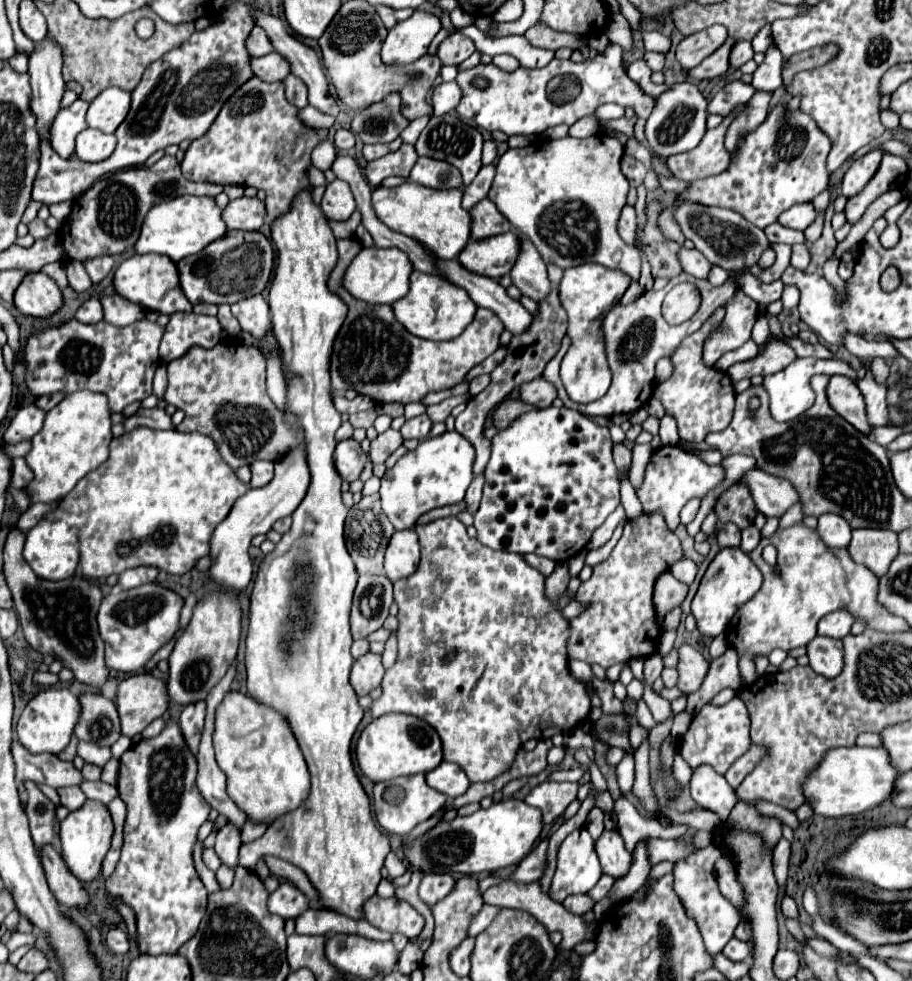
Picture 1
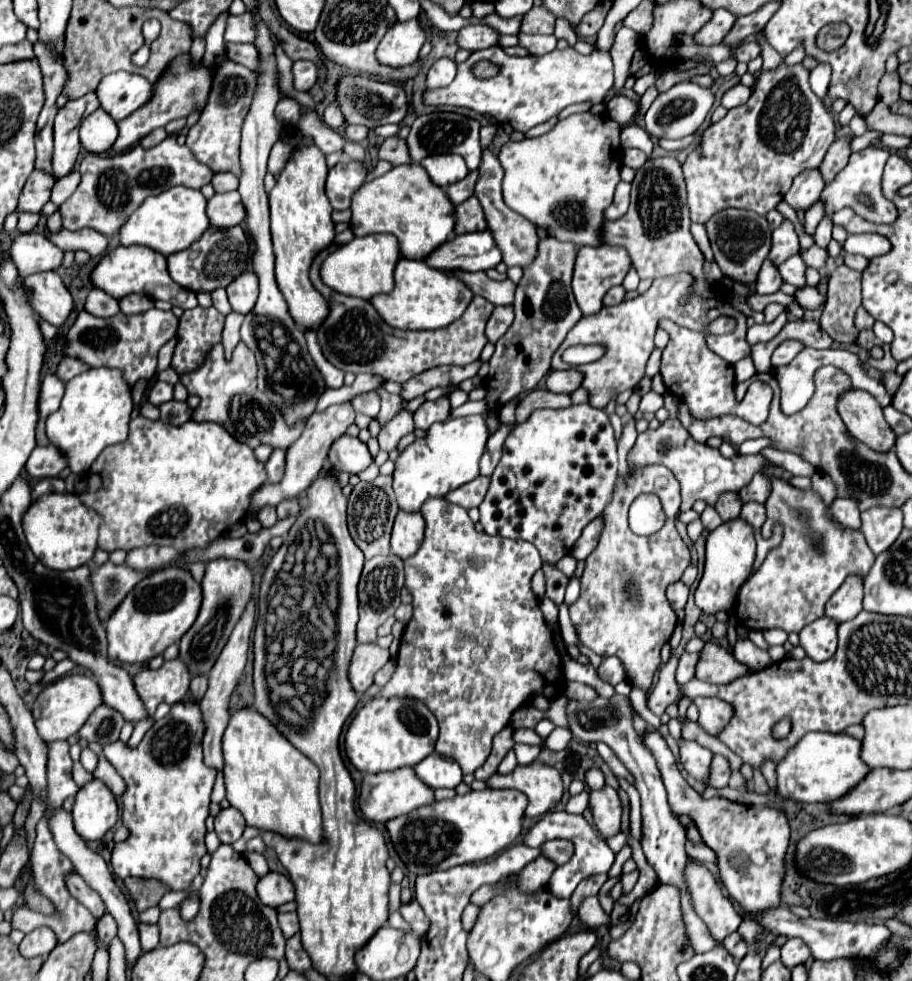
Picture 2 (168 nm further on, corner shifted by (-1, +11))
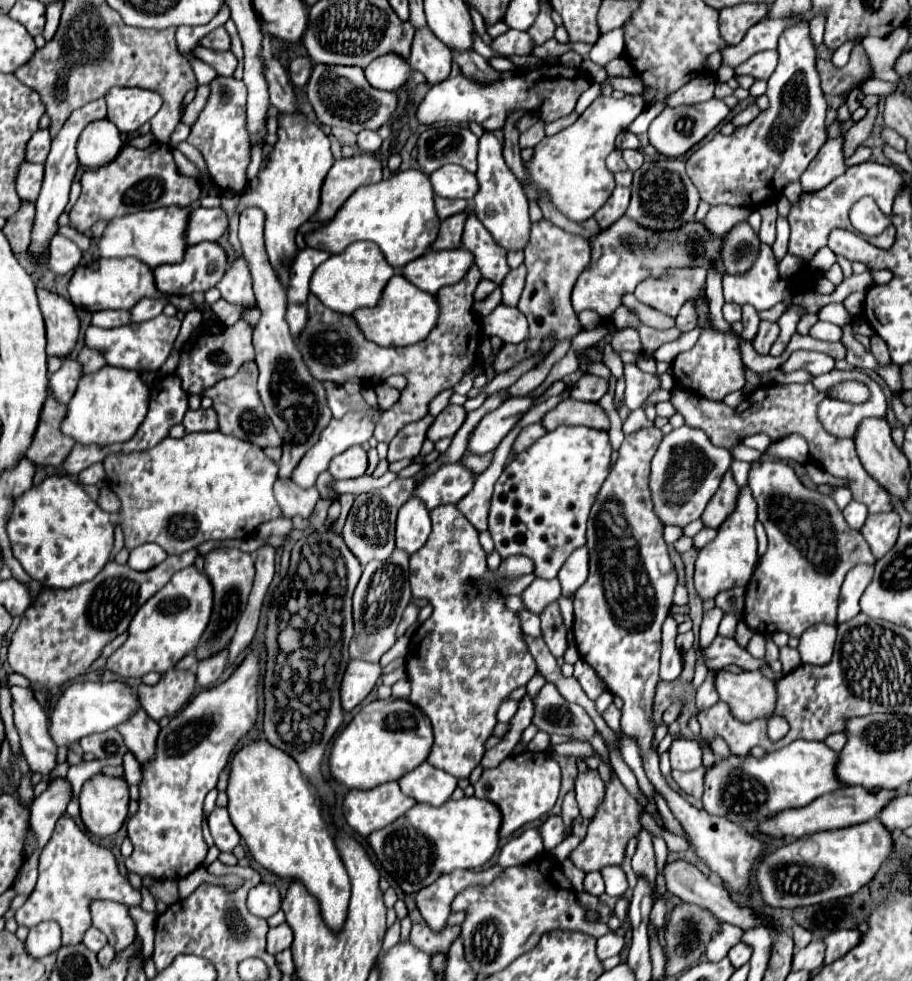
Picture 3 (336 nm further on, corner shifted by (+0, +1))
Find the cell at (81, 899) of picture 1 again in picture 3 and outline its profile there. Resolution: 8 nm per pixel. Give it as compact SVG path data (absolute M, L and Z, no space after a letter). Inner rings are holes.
M93 901L91 915L93 925L107 935L117 953L121 953L129 943L135 941L137 929L135 921L129 915L129 907L113 901Z

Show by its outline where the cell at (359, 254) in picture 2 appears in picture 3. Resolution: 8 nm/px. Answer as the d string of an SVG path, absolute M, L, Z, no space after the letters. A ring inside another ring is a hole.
M357 241L339 255L331 255L325 263L321 263L311 277L311 293L319 297L319 301L339 313L353 313L359 307L373 307L381 299L381 293L387 281L395 275L395 269L385 261L379 247L371 241Z

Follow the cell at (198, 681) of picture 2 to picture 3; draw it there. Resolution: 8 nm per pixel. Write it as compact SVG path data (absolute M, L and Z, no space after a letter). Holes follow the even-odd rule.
M229 645L217 653L217 657L209 657L209 661L199 661L197 665L197 685L207 689L211 685L215 685L225 669L227 663L227 655L229 655Z

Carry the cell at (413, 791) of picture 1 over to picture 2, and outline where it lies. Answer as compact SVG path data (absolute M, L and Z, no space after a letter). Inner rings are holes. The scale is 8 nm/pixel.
M402 767L396 771L364 775L358 803L360 803L360 809L368 821L386 823L386 821L406 815L418 807L424 807L424 803L434 803L434 791L430 787L426 787L422 783L422 779L418 779L418 775L414 775L412 767Z

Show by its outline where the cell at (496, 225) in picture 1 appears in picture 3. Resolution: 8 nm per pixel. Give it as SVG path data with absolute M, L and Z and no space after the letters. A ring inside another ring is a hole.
M457 213L449 219L441 221L439 235L433 241L431 249L441 251L441 249L459 249L461 247L461 235L463 235L463 225L465 225L465 213Z

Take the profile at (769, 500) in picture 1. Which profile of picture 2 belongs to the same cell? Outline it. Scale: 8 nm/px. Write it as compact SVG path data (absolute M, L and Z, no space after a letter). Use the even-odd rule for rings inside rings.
M668 419L656 431L648 429L646 433L638 435L634 447L628 451L628 465L634 469L646 467L646 465L668 467L676 475L682 487L682 513L688 511L696 499L702 499L710 507L714 507L716 499L720 499L720 495L724 495L726 491L740 493L742 487L746 487L756 473L766 473L772 469L772 461L768 461L760 453L758 455L734 455L732 459L722 457L718 449L712 449L704 443L694 441L678 419Z

